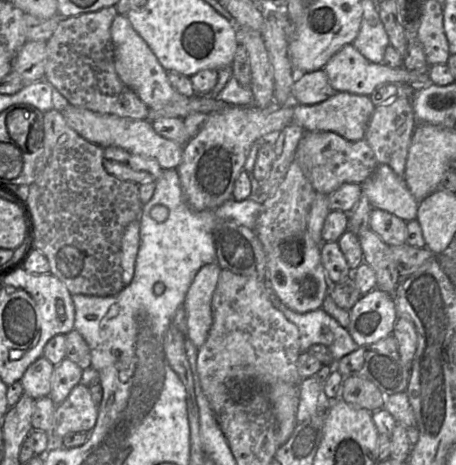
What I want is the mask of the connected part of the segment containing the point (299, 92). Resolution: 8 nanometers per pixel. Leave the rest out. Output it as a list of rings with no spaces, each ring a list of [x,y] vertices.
[[[324,69],[298,74],[292,86],[292,96],[301,105],[321,103],[334,93]]]

